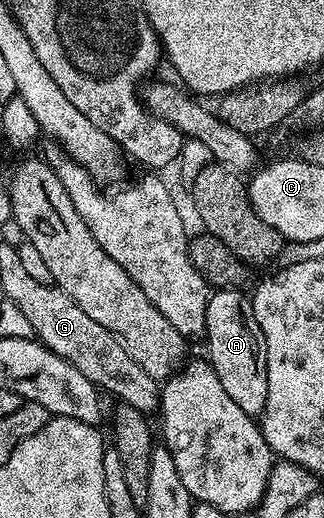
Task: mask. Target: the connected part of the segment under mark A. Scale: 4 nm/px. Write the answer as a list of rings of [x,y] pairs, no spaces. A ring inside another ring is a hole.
[[[217,288],[209,295],[205,313],[203,341],[209,349],[207,361],[212,366],[223,392],[243,408],[243,412],[260,416],[267,404],[267,356],[261,341],[261,329],[253,315],[253,304],[248,293],[236,288]]]

